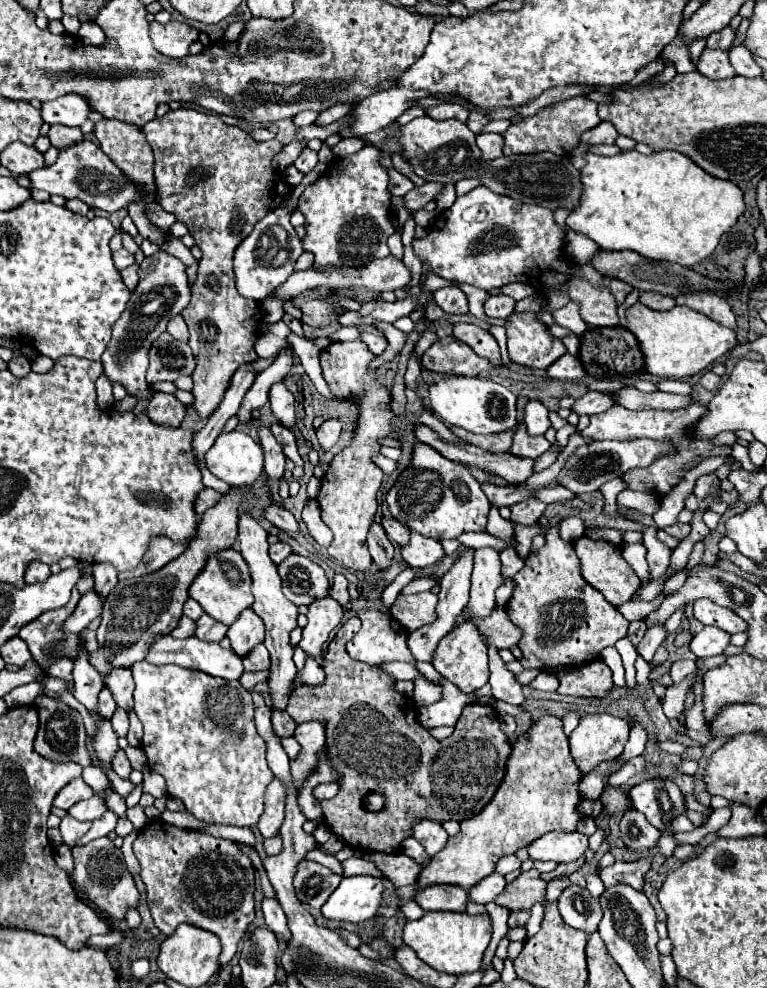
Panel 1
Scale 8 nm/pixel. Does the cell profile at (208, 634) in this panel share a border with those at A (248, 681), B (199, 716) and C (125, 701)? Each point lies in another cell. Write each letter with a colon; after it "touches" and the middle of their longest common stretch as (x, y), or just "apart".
A: apart
B: apart
C: apart

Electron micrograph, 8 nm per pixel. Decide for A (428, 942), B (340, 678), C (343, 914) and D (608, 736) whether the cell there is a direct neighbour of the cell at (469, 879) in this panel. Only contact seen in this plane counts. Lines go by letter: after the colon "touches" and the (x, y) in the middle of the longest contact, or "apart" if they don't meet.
A: apart
B: touches (497, 787)
C: apart
D: touches (573, 759)

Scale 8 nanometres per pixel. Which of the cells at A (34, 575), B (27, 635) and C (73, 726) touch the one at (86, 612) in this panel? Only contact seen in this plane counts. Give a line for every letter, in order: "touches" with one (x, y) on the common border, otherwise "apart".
A: apart
B: touches (70, 616)
C: apart

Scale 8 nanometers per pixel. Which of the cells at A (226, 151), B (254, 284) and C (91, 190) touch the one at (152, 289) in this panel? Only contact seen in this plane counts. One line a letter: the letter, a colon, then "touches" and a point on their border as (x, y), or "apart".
A: touches (190, 299)
B: apart
C: apart

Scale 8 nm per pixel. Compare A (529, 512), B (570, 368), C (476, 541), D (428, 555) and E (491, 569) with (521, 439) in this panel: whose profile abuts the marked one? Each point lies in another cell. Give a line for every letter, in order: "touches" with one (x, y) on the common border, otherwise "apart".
A: apart
B: apart
C: apart
D: apart
E: apart

